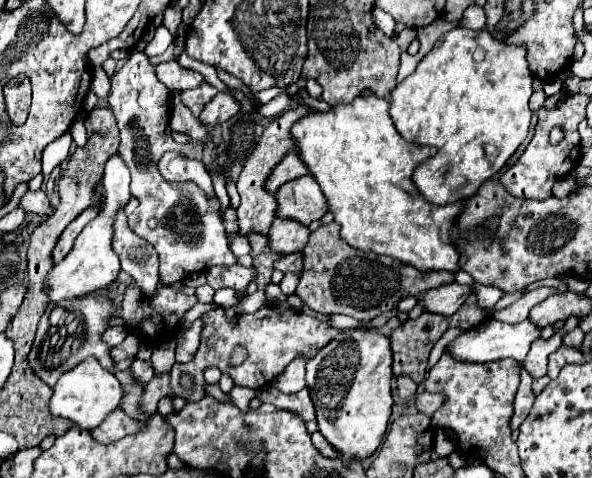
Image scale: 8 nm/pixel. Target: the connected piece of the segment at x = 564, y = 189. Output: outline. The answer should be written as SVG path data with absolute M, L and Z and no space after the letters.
M567 176L558 180L552 188L552 195L557 198L564 198L575 190L575 179Z

